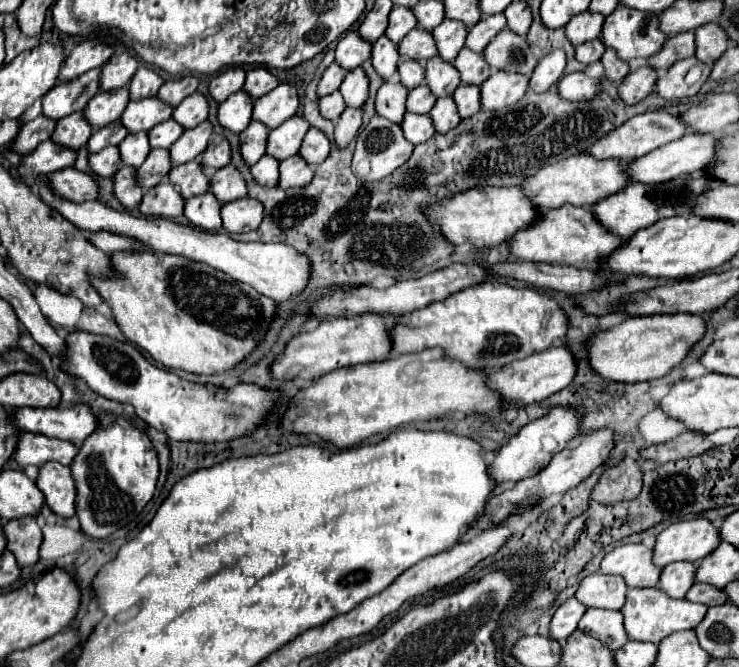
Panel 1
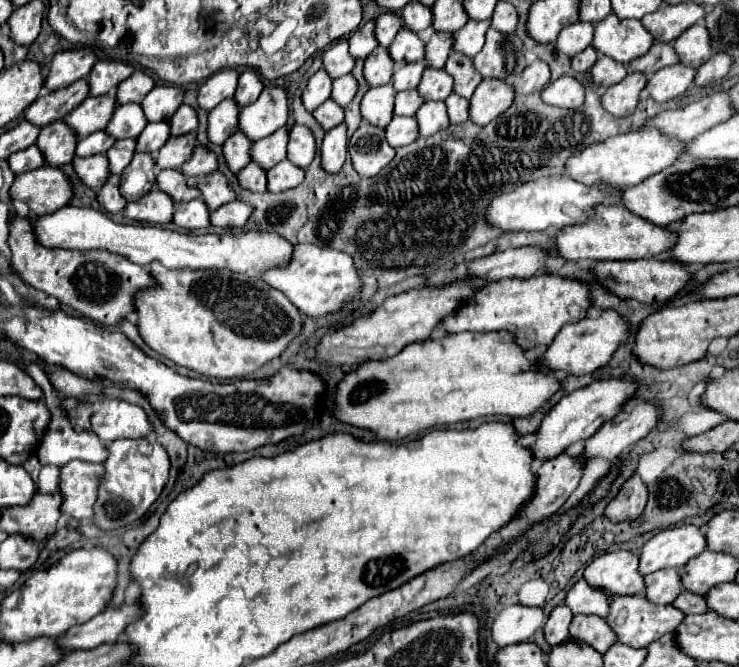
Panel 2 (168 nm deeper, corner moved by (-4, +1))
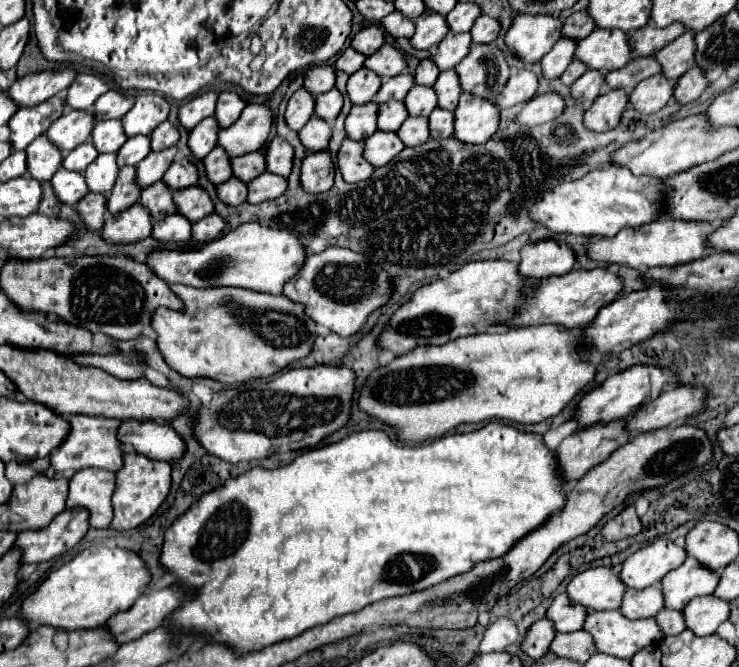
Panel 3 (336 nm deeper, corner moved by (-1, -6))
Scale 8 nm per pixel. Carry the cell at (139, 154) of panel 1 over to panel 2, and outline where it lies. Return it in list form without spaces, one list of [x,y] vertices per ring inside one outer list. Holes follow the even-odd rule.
[[[135,139],[115,141],[113,149],[109,149],[109,153],[105,153],[105,157],[109,161],[109,173],[119,175],[131,163],[133,153],[135,153]]]

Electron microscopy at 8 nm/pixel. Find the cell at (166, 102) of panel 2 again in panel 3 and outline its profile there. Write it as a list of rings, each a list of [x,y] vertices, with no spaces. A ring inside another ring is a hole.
[[[152,92],[140,94],[132,110],[122,118],[124,132],[128,136],[150,134],[158,124],[162,124],[168,118],[168,112],[170,112],[170,104],[162,96]]]

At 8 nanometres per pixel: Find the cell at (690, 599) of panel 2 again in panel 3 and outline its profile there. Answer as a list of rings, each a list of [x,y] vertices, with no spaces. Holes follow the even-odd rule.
[[[664,608],[656,614],[656,620],[664,632],[664,636],[670,636],[670,634],[680,634],[684,628],[686,628],[686,622],[684,622],[684,616],[680,610],[672,610],[672,608]]]

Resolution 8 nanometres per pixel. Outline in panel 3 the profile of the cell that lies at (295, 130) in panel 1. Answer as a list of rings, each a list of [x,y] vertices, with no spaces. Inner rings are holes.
[[[266,148],[232,158],[232,172],[244,182],[258,178],[262,172],[266,172]]]

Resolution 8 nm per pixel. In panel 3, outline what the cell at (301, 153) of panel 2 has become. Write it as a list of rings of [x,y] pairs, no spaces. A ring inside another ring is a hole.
[[[282,136],[272,138],[268,144],[268,152],[266,152],[266,164],[268,164],[270,172],[288,178],[292,172],[292,166],[294,166],[292,144],[288,140],[284,140]]]

